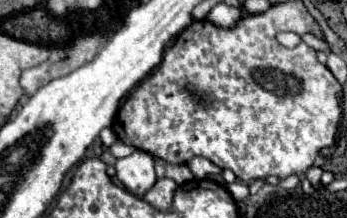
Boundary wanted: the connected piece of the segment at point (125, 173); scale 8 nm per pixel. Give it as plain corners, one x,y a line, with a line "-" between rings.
133,152
131,156
119,158
115,170
123,186
135,196
143,196
157,182
153,158
145,152

